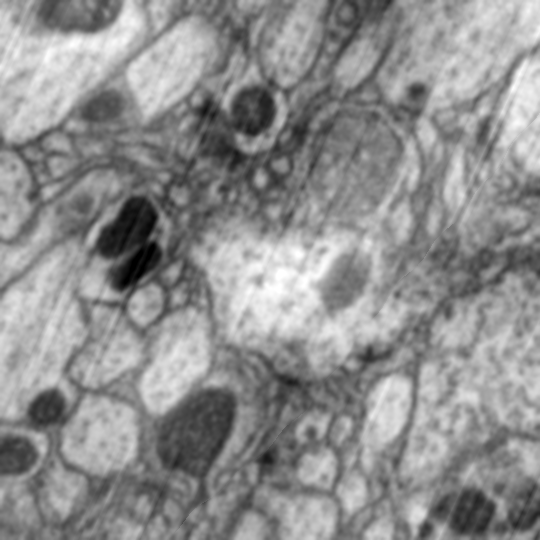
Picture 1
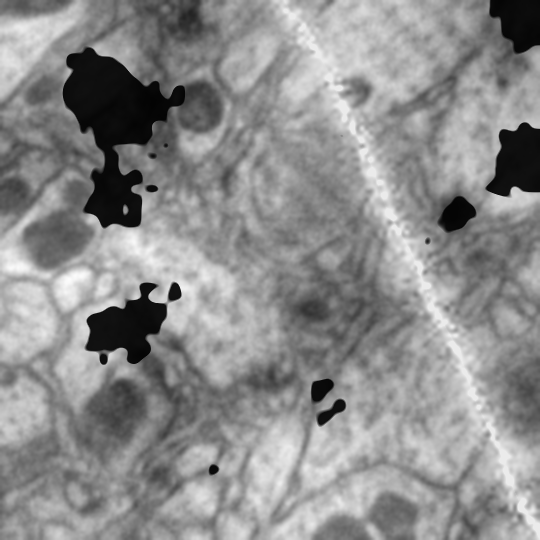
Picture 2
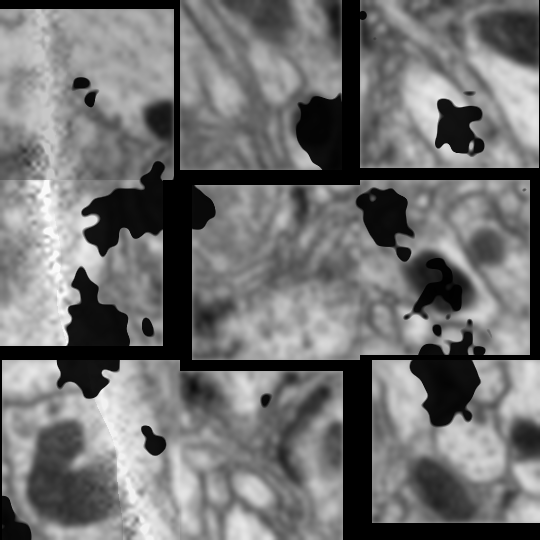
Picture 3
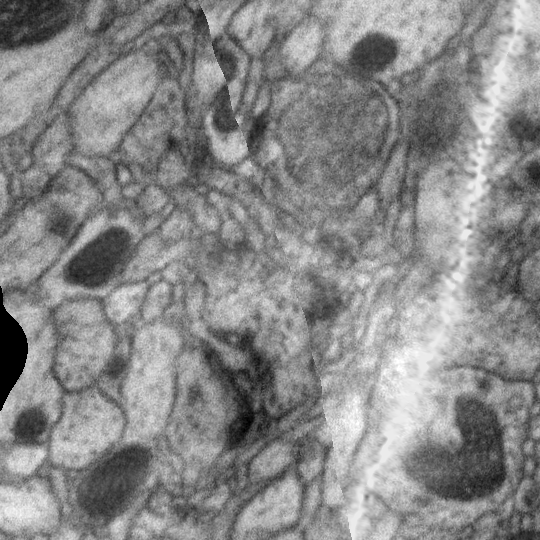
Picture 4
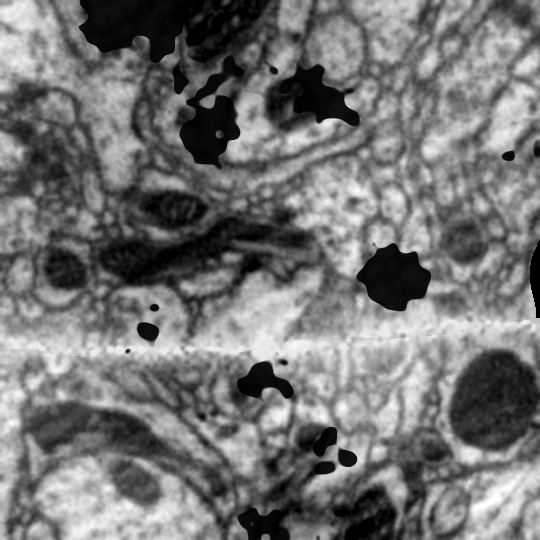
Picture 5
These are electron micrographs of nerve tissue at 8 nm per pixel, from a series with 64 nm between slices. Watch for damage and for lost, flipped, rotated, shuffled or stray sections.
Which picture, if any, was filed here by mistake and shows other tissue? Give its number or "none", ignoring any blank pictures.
5

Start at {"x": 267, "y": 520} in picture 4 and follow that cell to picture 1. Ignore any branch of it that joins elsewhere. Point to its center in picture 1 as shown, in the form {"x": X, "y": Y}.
{"x": 319, "y": 467}

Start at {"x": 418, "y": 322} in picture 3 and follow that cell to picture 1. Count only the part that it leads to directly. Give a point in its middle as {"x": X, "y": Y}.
{"x": 145, "y": 305}

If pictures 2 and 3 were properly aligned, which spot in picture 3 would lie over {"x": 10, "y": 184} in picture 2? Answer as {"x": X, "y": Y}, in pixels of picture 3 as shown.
{"x": 490, "y": 235}

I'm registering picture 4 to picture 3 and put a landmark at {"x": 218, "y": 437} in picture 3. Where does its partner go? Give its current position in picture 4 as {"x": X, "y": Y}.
{"x": 313, "y": 406}

